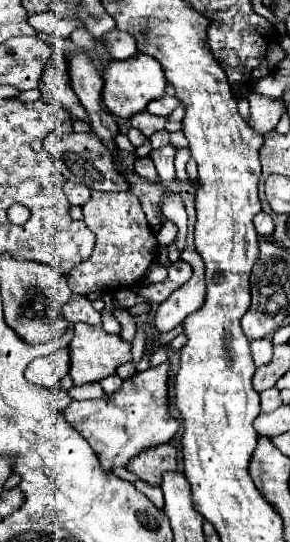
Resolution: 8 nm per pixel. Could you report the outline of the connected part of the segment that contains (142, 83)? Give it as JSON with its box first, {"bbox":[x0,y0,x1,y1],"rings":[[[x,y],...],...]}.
{"bbox":[102,53,166,119],"rings":[[[136,53],[132,55],[130,59],[126,61],[116,61],[112,59],[104,73],[102,73],[102,79],[104,79],[104,89],[102,89],[102,101],[106,105],[106,109],[116,115],[116,117],[122,117],[122,119],[130,119],[132,115],[140,113],[146,109],[146,105],[164,95],[164,87],[166,87],[166,77],[164,77],[164,71],[160,67],[160,63],[150,57],[150,55],[142,55],[142,53]]]}

